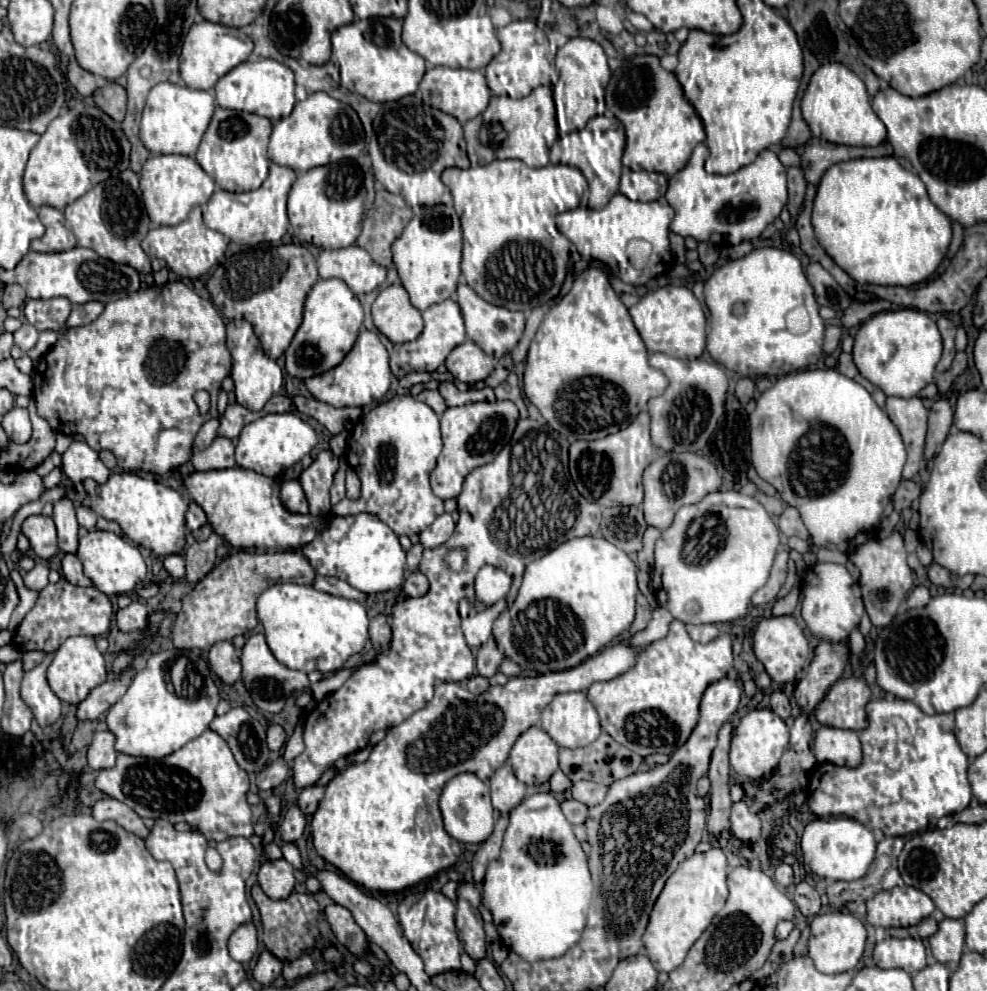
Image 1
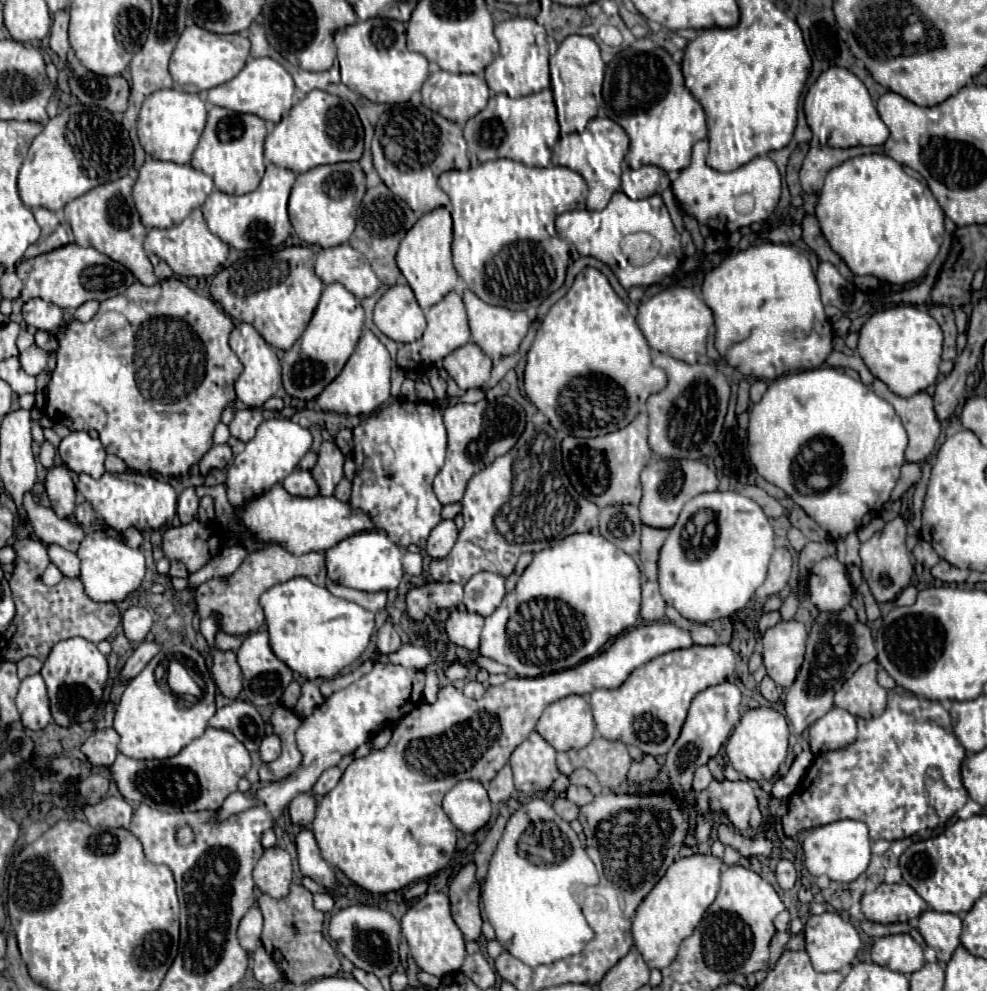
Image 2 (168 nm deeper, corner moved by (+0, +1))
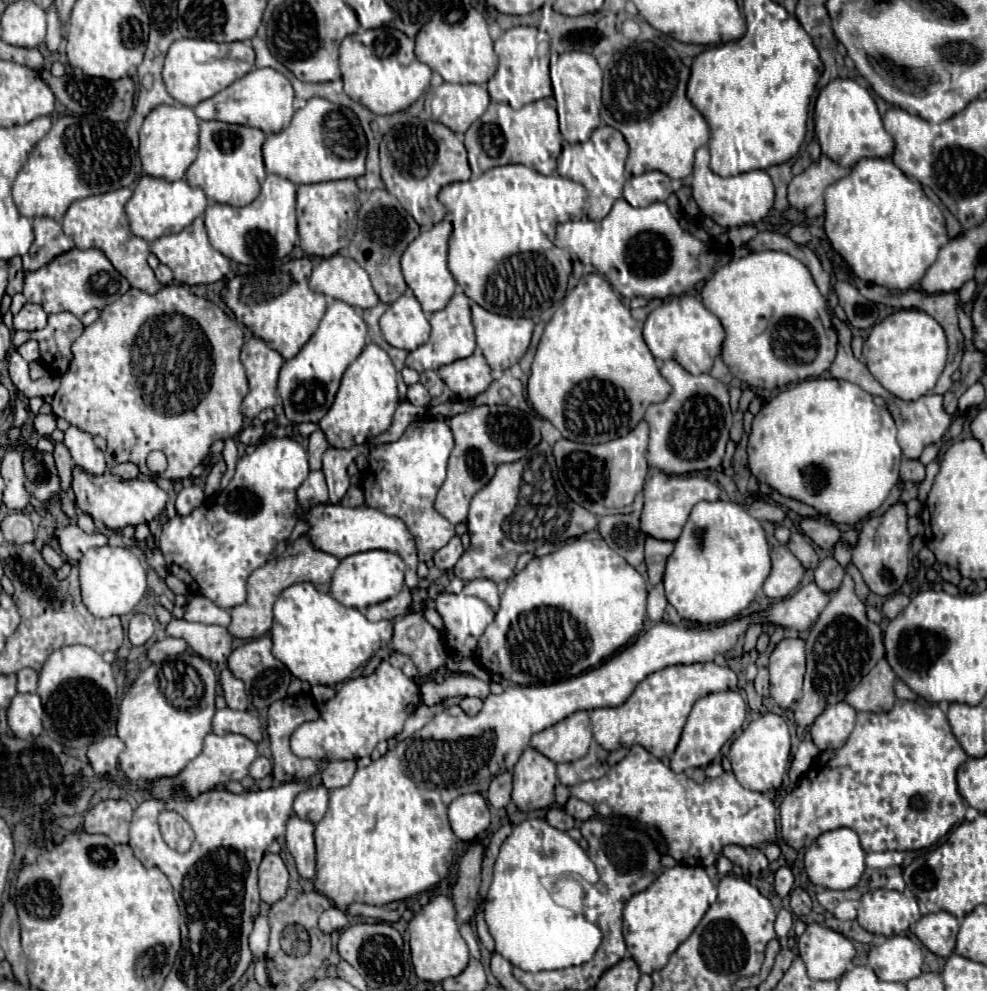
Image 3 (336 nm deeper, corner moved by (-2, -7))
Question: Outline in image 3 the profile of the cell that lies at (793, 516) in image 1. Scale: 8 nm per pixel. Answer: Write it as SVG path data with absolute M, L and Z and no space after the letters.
M805 518L801 522L801 530L813 544L817 544L823 550L831 550L841 538L837 524L825 518Z

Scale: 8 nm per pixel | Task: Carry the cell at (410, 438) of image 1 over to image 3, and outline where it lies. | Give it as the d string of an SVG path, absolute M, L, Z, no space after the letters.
M417 418L397 442L381 444L371 450L369 468L363 474L361 488L365 492L365 504L381 510L383 514L397 516L407 524L409 532L415 536L421 562L429 562L433 554L443 548L451 536L455 536L455 526L447 522L433 506L437 490L445 480L451 450L453 434L447 420Z

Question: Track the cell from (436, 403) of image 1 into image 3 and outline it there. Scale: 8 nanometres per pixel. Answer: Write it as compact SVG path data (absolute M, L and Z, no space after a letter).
M417 382L417 384L409 386L409 390L407 390L407 402L411 402L413 406L427 406L431 402L431 396L425 390L425 386Z

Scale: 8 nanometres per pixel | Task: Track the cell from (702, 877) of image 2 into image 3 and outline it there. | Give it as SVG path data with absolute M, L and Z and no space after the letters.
M683 866L663 870L651 888L637 892L627 900L623 910L623 936L629 954L637 962L643 974L651 974L663 968L675 948L687 940L693 928L699 924L709 904L717 898L717 888L701 866Z

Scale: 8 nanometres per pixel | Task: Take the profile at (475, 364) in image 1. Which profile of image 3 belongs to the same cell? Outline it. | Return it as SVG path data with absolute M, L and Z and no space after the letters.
M475 350L469 358L439 368L439 376L449 386L449 390L461 400L471 400L479 396L493 382L491 368L483 360L483 354L479 350Z

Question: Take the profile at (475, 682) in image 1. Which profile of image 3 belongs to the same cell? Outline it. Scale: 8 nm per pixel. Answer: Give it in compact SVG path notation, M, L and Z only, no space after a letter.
M463 698L463 700L459 702L459 706L461 706L463 712L467 712L469 716L475 716L475 714L481 710L483 702L481 702L479 698Z

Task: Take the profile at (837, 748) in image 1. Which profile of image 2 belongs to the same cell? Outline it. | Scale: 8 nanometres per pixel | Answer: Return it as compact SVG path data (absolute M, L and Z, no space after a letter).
M831 708L823 718L819 718L809 728L809 744L815 756L831 750L841 750L853 744L855 740L857 740L855 716L851 716L843 708Z

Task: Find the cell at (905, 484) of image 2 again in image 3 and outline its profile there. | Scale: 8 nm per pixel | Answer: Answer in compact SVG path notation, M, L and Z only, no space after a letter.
M903 458L899 472L901 472L901 478L903 478L905 482L907 482L907 480L911 480L911 482L921 482L921 480L925 478L925 466L923 466L919 460L907 460L907 458Z

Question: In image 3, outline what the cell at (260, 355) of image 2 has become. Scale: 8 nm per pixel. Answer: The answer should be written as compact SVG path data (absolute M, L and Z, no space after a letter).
M249 338L241 352L243 366L249 378L249 394L243 400L241 412L247 418L255 418L261 410L273 408L279 403L277 376L283 366L283 358L259 338Z

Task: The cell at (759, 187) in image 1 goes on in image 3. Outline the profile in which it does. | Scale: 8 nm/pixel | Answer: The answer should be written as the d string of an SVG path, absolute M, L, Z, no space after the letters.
M703 146L695 152L695 168L693 168L693 176L691 176L689 184L693 190L693 198L699 204L701 212L725 228L755 224L755 222L763 220L769 214L769 210L773 208L773 198L775 198L773 182L765 170L753 170L753 172L745 172L745 174L737 174L737 176L729 176L729 178L717 176L709 168L707 146Z

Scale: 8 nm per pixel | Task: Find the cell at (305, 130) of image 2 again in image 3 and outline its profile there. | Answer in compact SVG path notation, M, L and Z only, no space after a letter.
M317 96L311 98L305 108L295 112L285 130L267 136L263 144L267 172L283 176L293 184L359 178L365 174L365 154L367 140L353 110Z

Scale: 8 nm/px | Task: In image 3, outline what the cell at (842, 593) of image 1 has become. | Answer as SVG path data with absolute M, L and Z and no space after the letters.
M833 556L823 558L815 568L815 584L825 592L835 592L841 586L843 576L845 576L845 570Z

